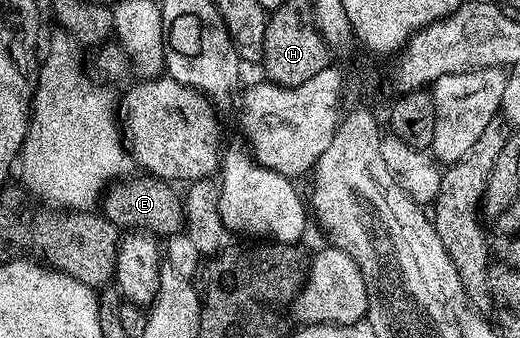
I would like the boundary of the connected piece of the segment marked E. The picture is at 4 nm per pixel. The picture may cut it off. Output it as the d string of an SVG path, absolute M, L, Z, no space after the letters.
M127 176L107 186L100 199L100 213L123 231L144 230L155 236L169 236L183 233L186 224L184 198L173 185L164 178Z

